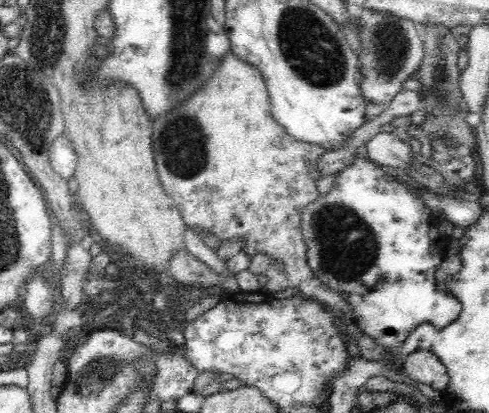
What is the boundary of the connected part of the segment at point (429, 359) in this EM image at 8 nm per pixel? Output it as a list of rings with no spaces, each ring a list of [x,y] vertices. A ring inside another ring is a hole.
[[[419,350],[404,358],[401,366],[403,372],[414,380],[429,384],[443,392],[449,384],[446,366],[433,352]]]

